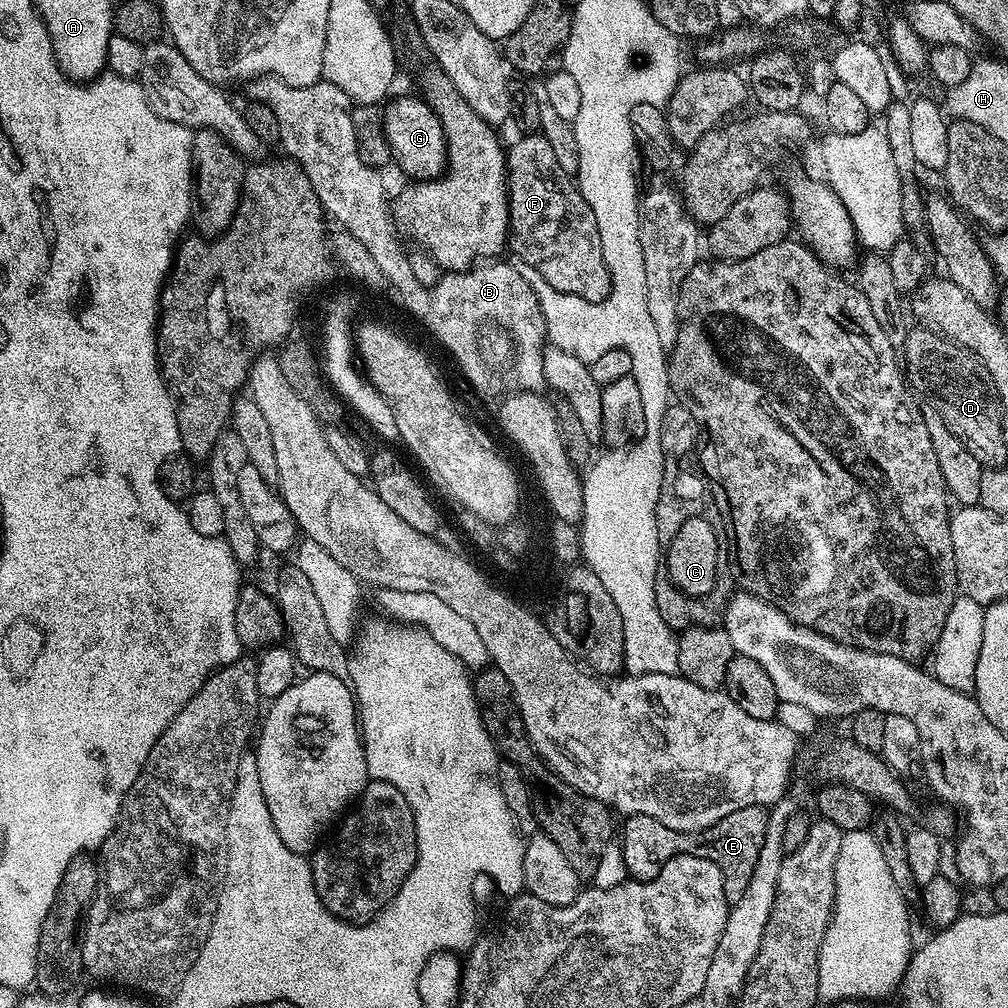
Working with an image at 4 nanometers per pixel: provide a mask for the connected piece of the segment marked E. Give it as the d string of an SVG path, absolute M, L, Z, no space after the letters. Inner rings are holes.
M759 804L746 806L746 810L734 810L734 814L726 814L726 818L701 832L679 832L662 826L662 822L654 818L629 816L623 821L624 837L618 840L618 847L624 856L628 876L633 880L643 881L658 875L661 864L672 856L697 856L714 862L714 866L722 870L725 892L739 893L746 890L746 882L750 882L750 874L754 874L754 862L758 862L758 852L762 850L768 814L769 809Z

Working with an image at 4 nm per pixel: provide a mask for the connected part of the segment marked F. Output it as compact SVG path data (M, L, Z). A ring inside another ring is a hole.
M524 134L519 137L521 140L516 140L507 149L506 155L508 158L508 242L507 247L512 248L512 252L521 260L521 265L529 264L536 271L535 275L543 280L545 285L559 292L565 292L571 296L582 298L586 302L602 302L608 295L612 293L612 275L608 269L608 263L604 257L604 242L600 237L600 227L594 218L594 210L590 210L590 206L586 202L586 198L582 198L580 189L577 188L575 179L568 176L565 170L558 166L558 159L554 156L553 147L550 142L541 134Z

